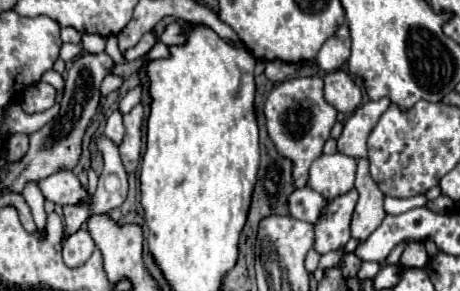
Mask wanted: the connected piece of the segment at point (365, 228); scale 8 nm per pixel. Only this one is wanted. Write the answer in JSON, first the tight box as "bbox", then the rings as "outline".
{"bbox":[352,158,386,242],"outline":[[[358,158],[358,170],[356,170],[356,182],[354,188],[358,190],[360,198],[352,216],[352,238],[364,242],[384,220],[386,212],[382,208],[384,194],[380,192],[378,184],[374,184],[370,172],[368,172],[368,160]]]}

